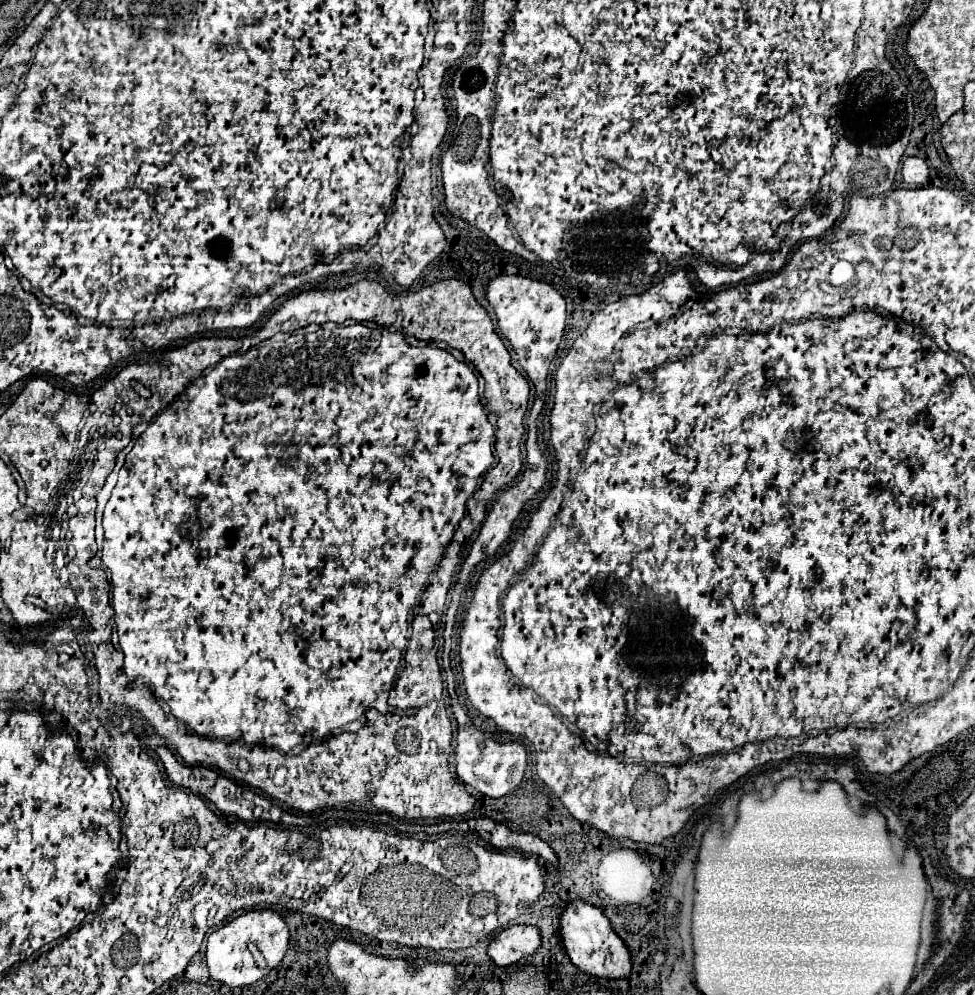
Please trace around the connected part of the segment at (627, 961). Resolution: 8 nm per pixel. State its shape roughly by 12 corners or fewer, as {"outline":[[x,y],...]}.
{"outline":[[572,901],[560,925],[566,953],[600,979],[632,973],[632,951],[600,909]]}

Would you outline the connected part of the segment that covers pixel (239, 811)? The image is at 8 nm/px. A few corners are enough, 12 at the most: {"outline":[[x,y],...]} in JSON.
{"outline":[[158,747],[168,779],[242,821],[280,821],[282,809],[208,767]]}

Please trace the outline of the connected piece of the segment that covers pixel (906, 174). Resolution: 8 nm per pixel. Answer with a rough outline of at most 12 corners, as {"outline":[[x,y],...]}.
{"outline":[[908,157],[902,177],[916,187],[928,181],[928,165],[922,157]]}

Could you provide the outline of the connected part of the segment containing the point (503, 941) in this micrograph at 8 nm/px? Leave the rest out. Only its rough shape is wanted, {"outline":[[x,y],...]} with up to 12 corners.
{"outline":[[510,925],[488,945],[500,967],[534,955],[540,929]]}

